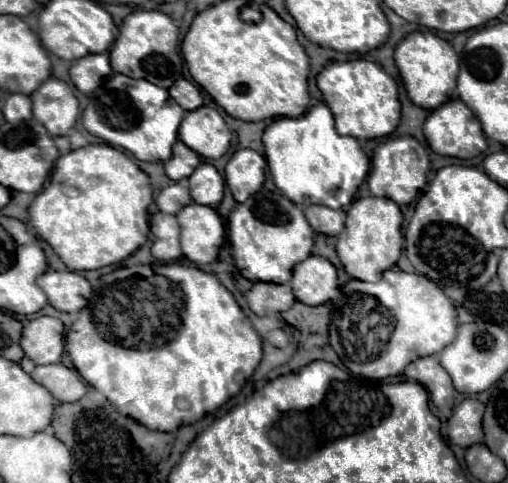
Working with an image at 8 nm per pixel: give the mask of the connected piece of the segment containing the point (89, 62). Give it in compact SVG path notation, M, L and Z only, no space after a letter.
M88 54L80 60L76 60L70 68L70 78L74 82L74 86L84 92L90 94L94 92L104 78L108 78L112 74L110 62L108 62L108 54Z

